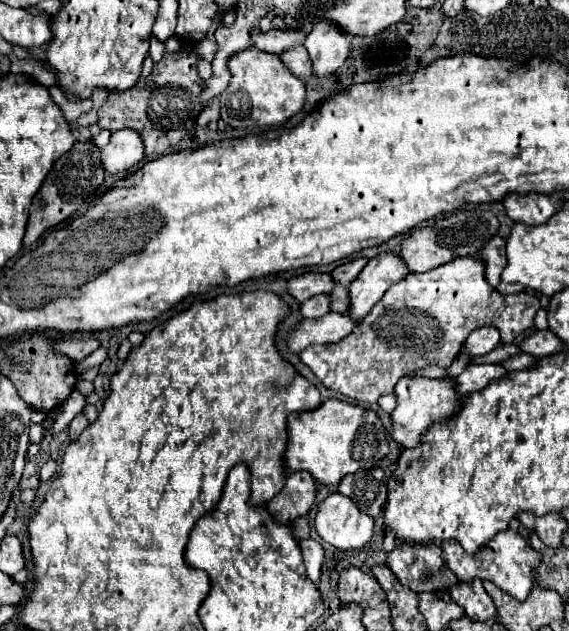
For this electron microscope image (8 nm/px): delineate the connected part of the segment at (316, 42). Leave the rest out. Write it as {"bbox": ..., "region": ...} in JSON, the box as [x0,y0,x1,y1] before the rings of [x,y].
{"bbox":[304,21,352,77],"region":[[[316,21],[304,41],[314,65],[314,75],[326,77],[342,67],[350,55],[350,41],[352,35],[332,25],[332,21]]]}

